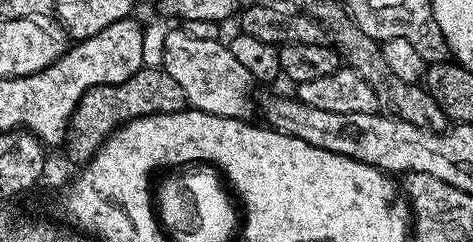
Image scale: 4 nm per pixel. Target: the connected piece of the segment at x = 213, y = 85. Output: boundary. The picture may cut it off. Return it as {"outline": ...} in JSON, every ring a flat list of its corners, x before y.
{"outline":[[170,30,164,42,161,67,172,74,174,81,184,90,186,103,190,108,217,116,246,118,250,112,250,91,256,88,256,81,241,62,232,58,229,47,218,40,188,38,180,30]]}

